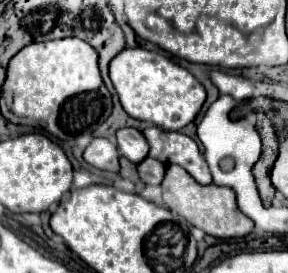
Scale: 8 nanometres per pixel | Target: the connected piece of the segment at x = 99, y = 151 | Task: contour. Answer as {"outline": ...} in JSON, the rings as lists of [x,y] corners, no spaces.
{"outline":[[[94,138],[90,146],[84,150],[84,160],[90,166],[100,168],[100,170],[108,170],[108,172],[120,170],[118,148],[108,138]]]}

